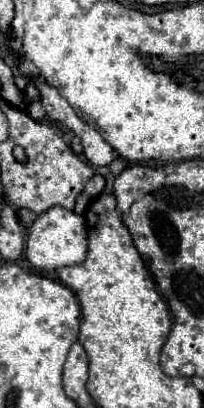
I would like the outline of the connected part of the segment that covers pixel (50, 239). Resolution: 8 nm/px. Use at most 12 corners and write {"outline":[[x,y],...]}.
{"outline":[[65,207],[29,229],[27,261],[45,271],[87,253],[85,219]]}

